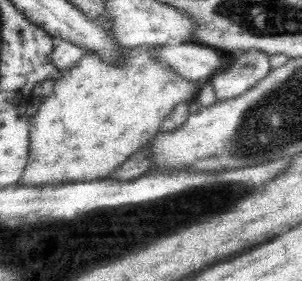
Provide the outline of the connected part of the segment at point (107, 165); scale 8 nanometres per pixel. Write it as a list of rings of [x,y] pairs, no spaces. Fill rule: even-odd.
[[[85,50],[83,57],[76,62],[75,67],[65,70],[65,73],[55,82],[54,88],[49,96],[42,99],[42,104],[37,113],[35,113],[34,116],[32,115],[31,119],[27,121],[30,149],[27,153],[27,163],[23,169],[22,176],[19,177],[17,181],[17,185],[54,186],[56,183],[88,182],[110,177],[110,173],[113,170],[123,165],[135,152],[139,152],[143,145],[147,145],[151,137],[159,131],[163,121],[169,116],[169,113],[174,109],[175,105],[194,100],[195,95],[198,93],[200,83],[178,77],[178,75],[174,73],[174,70],[171,70],[171,66],[164,66],[157,60],[157,54],[156,57],[153,57],[149,51],[145,51],[145,53],[141,53],[141,55],[137,57],[137,55],[133,55],[131,51],[125,51],[125,53],[127,53],[125,63],[109,63],[104,62],[94,51]]]

